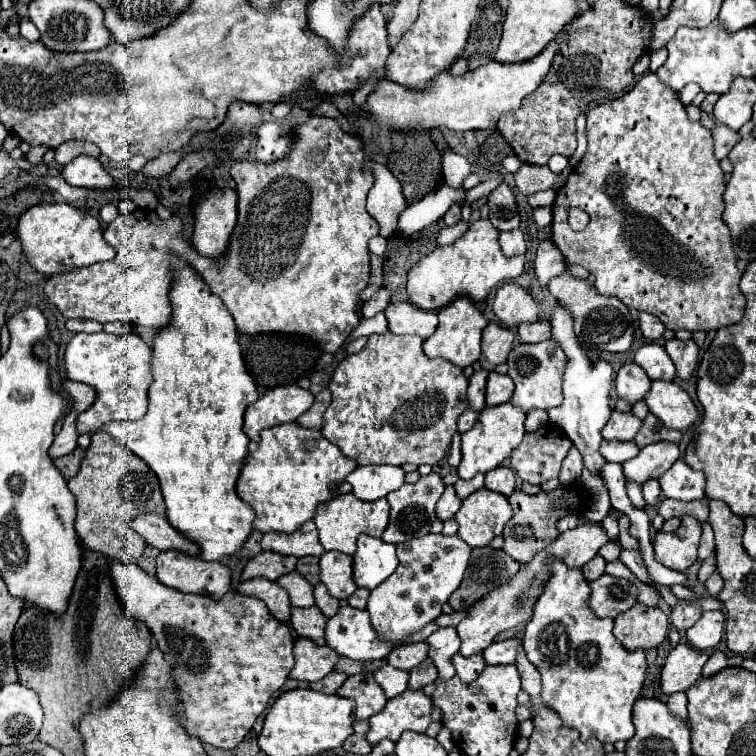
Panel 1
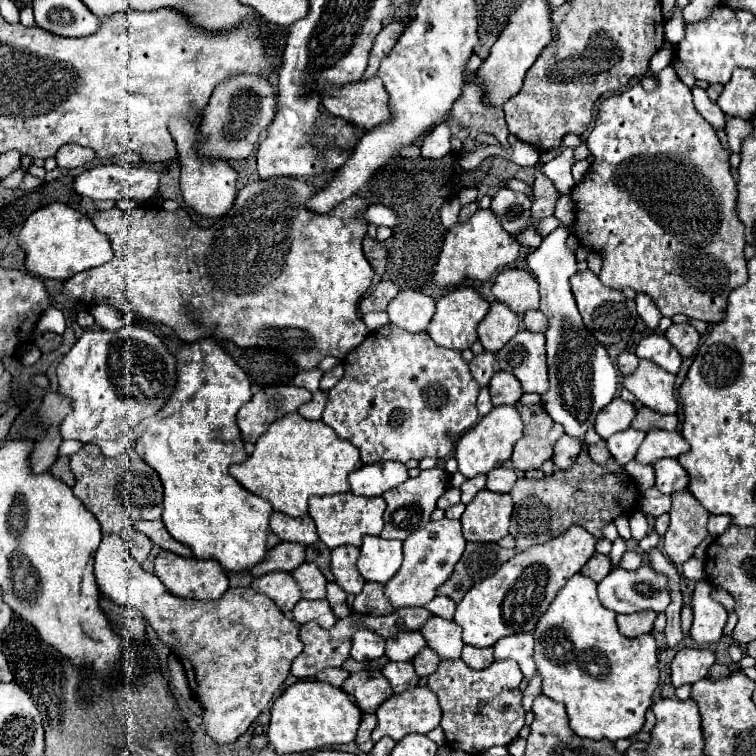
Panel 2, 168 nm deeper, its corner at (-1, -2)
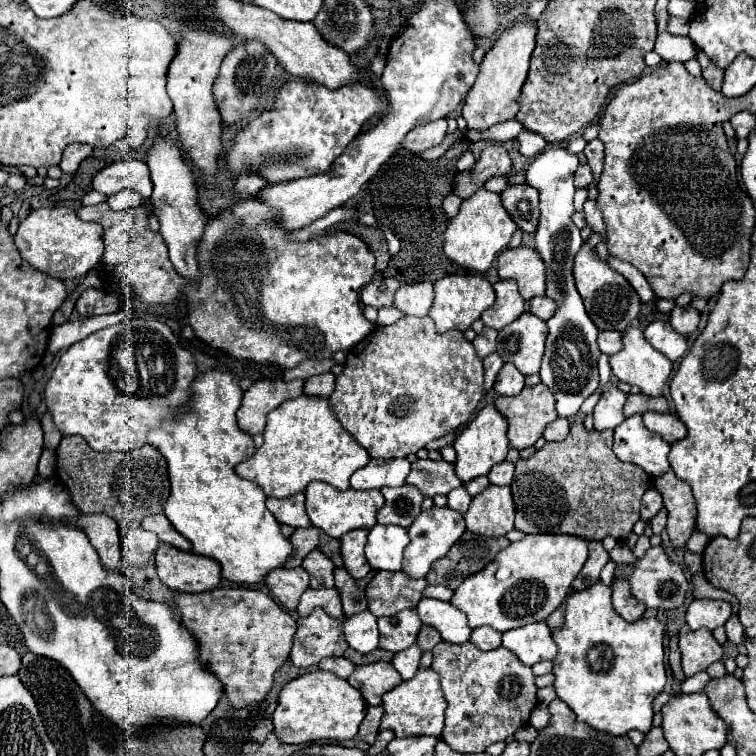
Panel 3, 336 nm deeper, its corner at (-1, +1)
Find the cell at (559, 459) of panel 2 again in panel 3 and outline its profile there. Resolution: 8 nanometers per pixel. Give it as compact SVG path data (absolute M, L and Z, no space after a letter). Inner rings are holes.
M556 417L556 421L552 421L548 425L548 429L544 429L544 439L546 441L562 441L568 435L568 427L570 427L568 419Z

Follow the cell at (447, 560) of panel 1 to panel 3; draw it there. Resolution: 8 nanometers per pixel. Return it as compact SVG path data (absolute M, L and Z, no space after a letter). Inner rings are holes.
M432 507L428 511L422 511L420 517L416 517L416 521L412 521L412 527L408 527L410 543L404 551L404 573L412 579L426 577L426 573L430 571L430 565L436 559L444 557L464 531L466 531L464 517L448 507Z

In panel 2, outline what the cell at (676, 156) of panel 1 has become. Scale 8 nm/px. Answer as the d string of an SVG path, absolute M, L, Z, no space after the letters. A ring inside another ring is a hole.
M664 68L658 76L656 76L658 86L648 92L644 90L644 86L638 82L634 84L630 90L622 92L622 94L614 94L610 98L606 98L600 104L598 116L594 120L594 128L586 138L588 150L594 156L594 162L590 164L588 172L586 172L586 180L582 178L582 182L578 182L570 196L572 196L572 210L574 210L574 220L576 220L576 238L580 246L586 246L590 252L598 254L602 258L602 270L598 274L600 282L604 282L608 288L616 288L616 290L624 290L624 288L632 288L636 294L648 294L654 304L658 306L658 310L662 312L662 316L672 318L676 314L684 314L692 320L704 320L708 324L718 324L720 320L724 320L726 316L726 306L728 306L728 296L734 288L744 286L748 280L748 272L746 272L746 260L744 260L744 224L736 218L734 206L736 206L736 182L730 174L730 164L728 164L728 152L724 150L724 146L720 144L712 124L708 124L694 108L692 104L692 94L690 90L682 84L682 80L676 76L674 68Z

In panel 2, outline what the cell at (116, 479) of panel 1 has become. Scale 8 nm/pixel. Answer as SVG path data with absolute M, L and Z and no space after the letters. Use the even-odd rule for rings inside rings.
M84 444L84 448L70 456L70 468L76 476L74 494L96 516L102 526L102 534L116 534L124 540L130 556L136 562L144 562L152 550L152 542L142 532L132 530L136 520L158 520L162 514L162 482L158 474L136 454L136 450L122 452L120 456L106 458L96 444Z

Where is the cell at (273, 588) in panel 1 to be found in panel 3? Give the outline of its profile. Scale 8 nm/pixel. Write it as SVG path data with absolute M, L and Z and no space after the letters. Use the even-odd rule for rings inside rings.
M294 567L294 569L274 569L266 577L266 587L274 599L282 603L282 607L294 611L298 607L300 595L308 589L310 575L304 567Z

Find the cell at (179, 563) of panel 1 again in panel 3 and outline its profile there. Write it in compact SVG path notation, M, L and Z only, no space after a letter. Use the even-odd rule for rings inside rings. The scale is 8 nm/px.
M162 543L156 549L156 571L160 581L180 593L200 593L216 589L222 575L216 559L186 553Z

